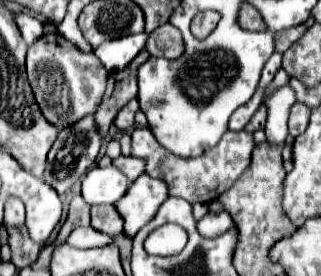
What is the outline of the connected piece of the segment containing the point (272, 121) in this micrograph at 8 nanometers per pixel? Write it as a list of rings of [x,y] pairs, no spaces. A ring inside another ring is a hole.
[[[287,82],[281,88],[275,88],[269,96],[265,96],[263,104],[267,106],[267,124],[265,134],[269,144],[283,144],[287,136],[287,118],[291,106],[297,102],[291,84]]]

